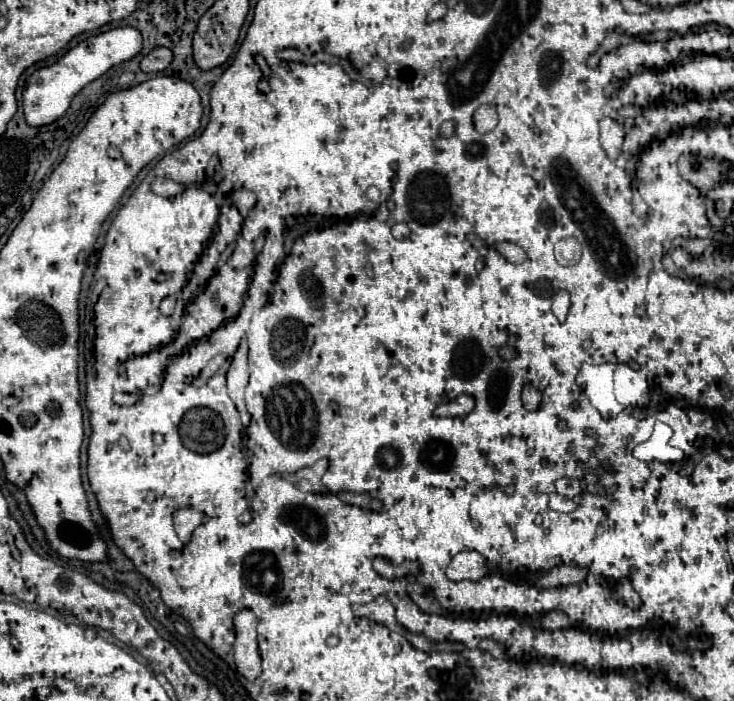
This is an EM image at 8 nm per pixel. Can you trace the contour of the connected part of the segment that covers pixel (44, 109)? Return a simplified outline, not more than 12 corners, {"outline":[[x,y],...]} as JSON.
{"outline":[[115,27],[37,69],[23,93],[27,125],[57,121],[87,83],[141,51]]}

